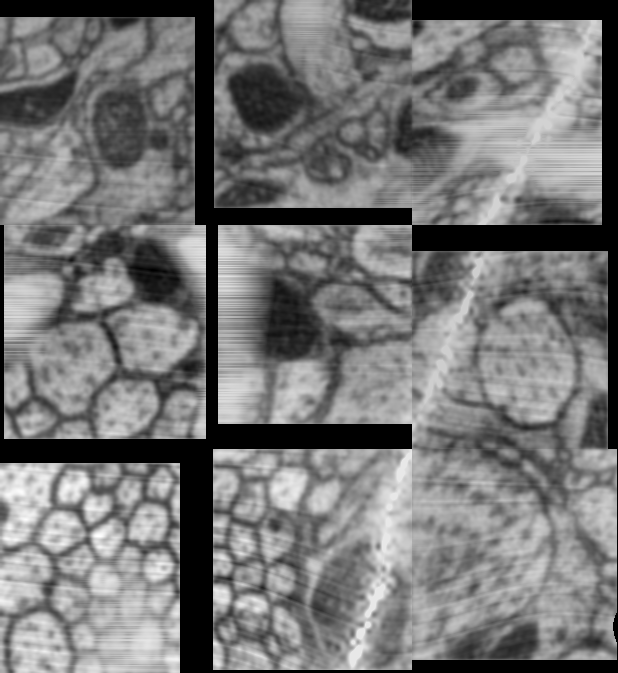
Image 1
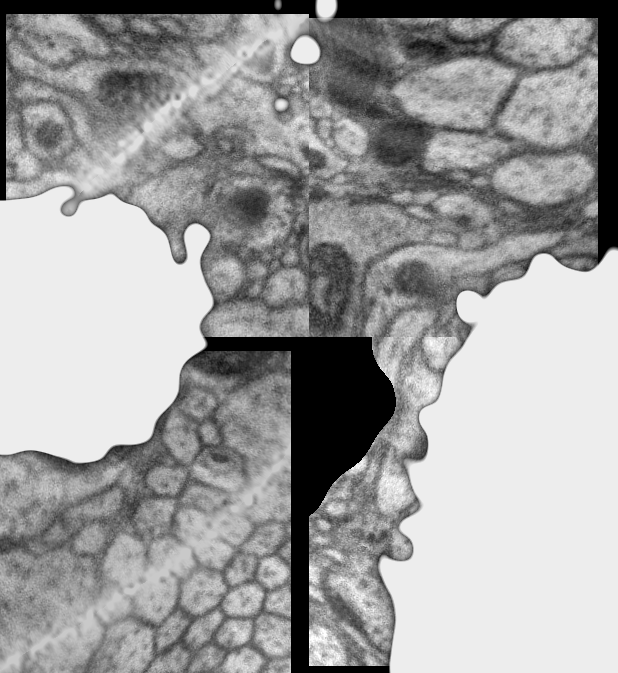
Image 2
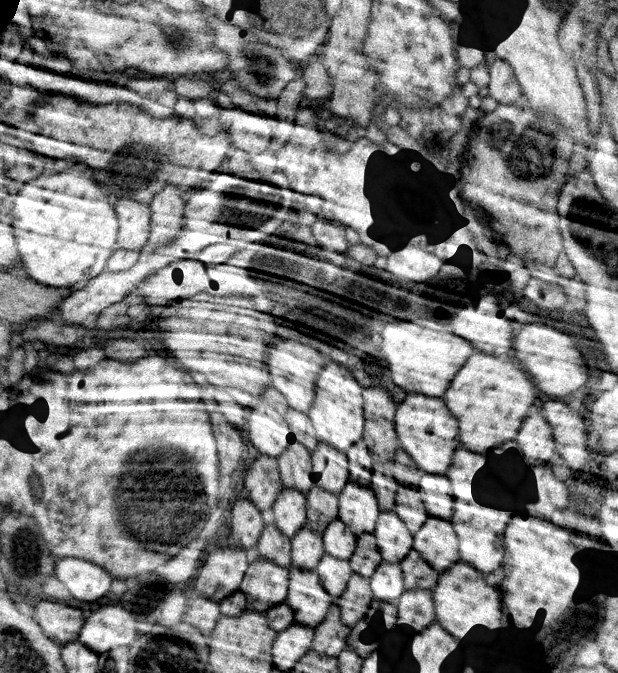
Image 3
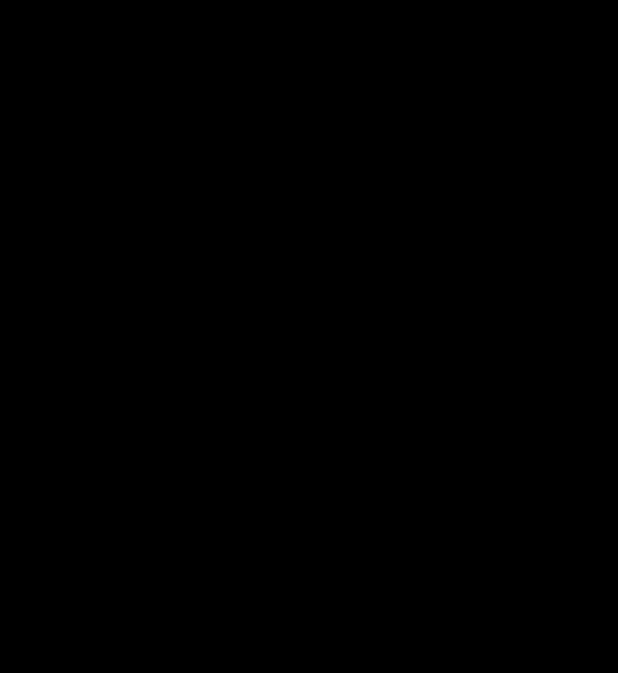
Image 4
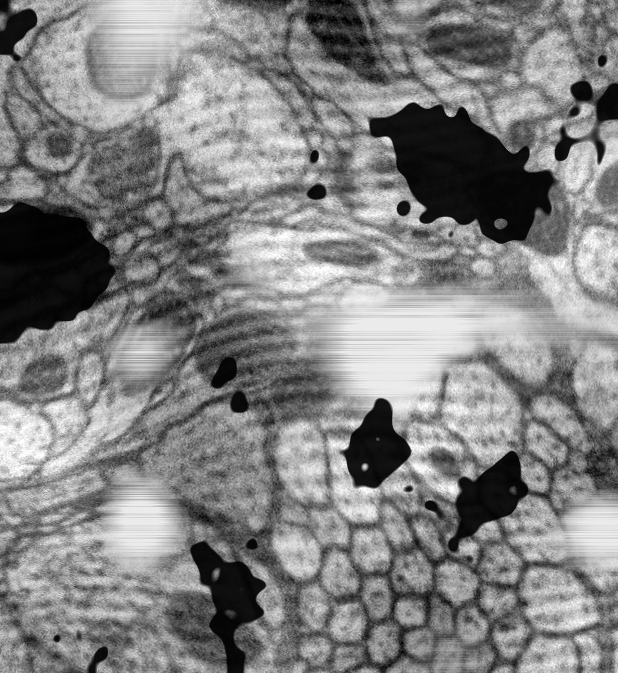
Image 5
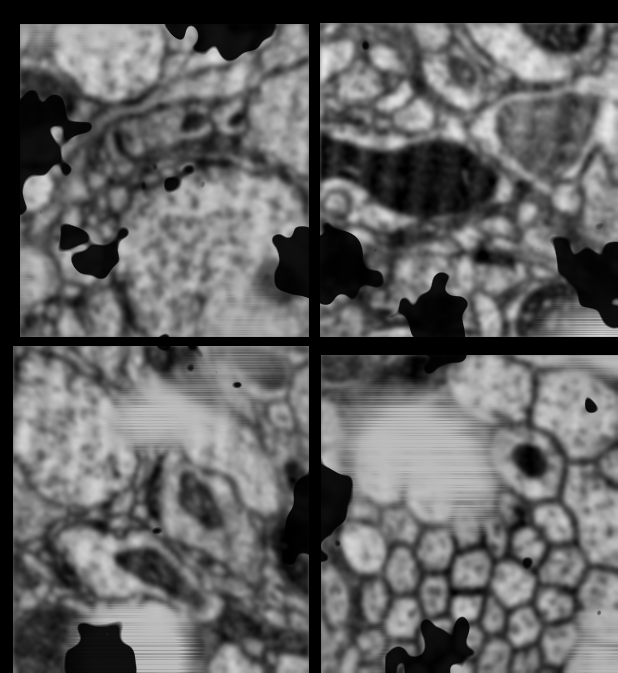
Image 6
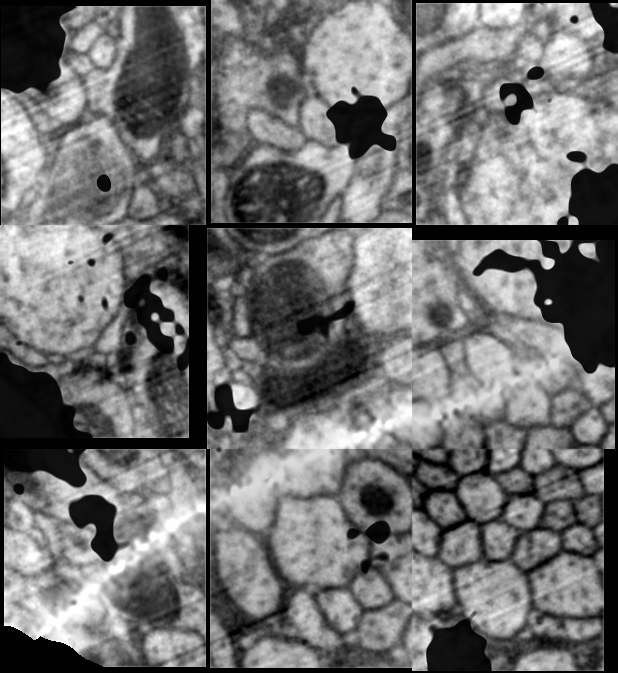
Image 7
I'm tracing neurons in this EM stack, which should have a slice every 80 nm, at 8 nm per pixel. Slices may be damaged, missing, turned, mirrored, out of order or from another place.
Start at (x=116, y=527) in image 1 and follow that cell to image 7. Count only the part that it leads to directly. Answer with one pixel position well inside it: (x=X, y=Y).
(x=482, y=500)

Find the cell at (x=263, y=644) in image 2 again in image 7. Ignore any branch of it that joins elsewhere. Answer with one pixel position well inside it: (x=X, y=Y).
(x=461, y=545)

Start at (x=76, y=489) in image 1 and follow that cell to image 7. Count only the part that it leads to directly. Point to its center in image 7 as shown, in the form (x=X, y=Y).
(x=417, y=530)

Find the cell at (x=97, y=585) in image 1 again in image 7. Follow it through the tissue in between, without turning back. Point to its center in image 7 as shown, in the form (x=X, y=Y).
(x=524, y=512)

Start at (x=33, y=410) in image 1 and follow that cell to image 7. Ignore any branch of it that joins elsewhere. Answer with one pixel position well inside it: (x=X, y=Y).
(x=372, y=590)

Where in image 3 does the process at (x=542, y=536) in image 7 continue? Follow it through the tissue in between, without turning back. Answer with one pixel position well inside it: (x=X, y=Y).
(x=415, y=609)

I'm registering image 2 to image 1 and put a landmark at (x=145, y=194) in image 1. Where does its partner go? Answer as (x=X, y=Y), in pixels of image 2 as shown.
(x=331, y=214)

